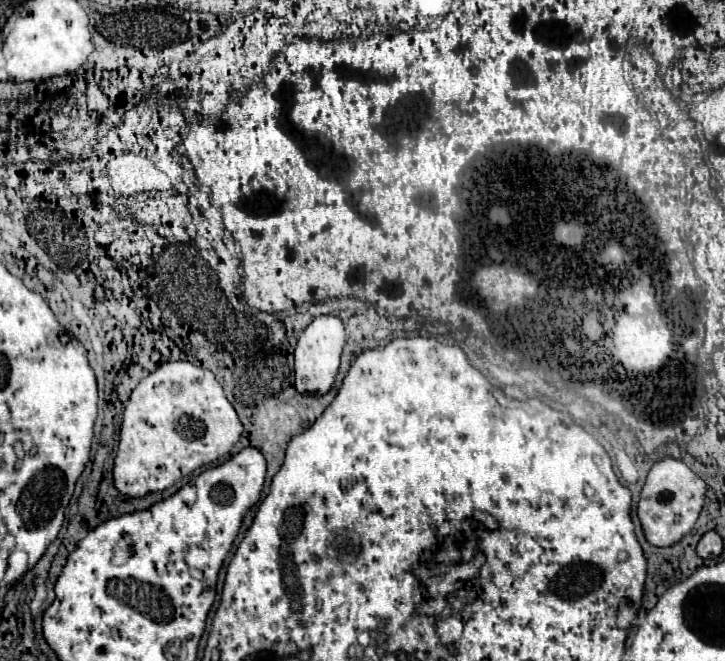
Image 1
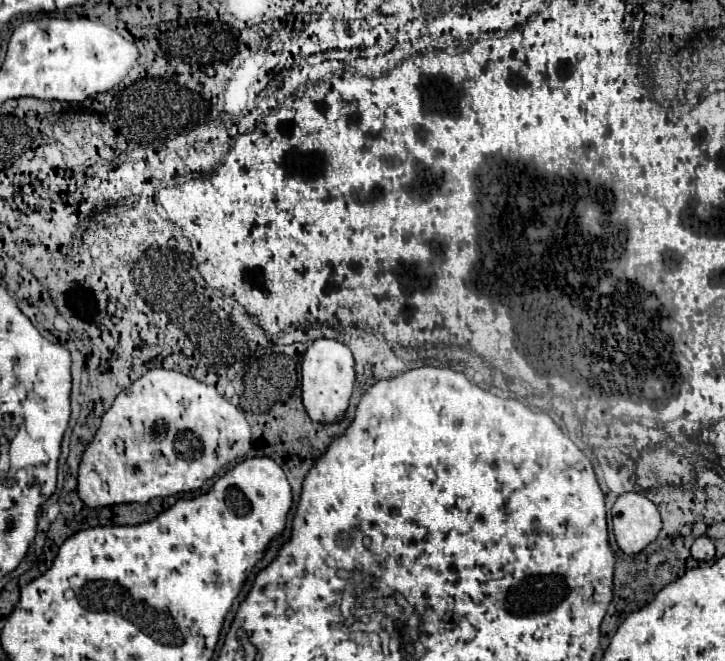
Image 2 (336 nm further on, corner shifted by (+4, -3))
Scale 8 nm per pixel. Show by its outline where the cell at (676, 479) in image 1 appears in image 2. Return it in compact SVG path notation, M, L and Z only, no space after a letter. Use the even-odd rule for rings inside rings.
M624 493L612 507L612 527L618 547L626 555L632 555L658 537L662 519L650 499L640 493Z

